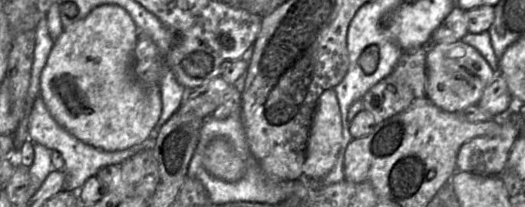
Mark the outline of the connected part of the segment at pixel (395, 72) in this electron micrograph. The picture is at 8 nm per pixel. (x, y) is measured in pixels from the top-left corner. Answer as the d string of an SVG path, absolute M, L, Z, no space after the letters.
M426 47L403 52L390 73L395 77L396 82L405 83L412 89L414 98L426 97L426 53Z

